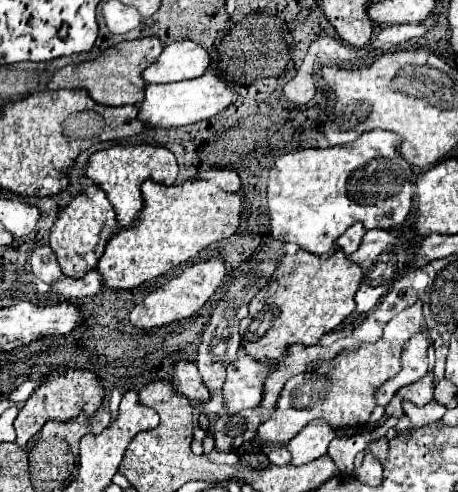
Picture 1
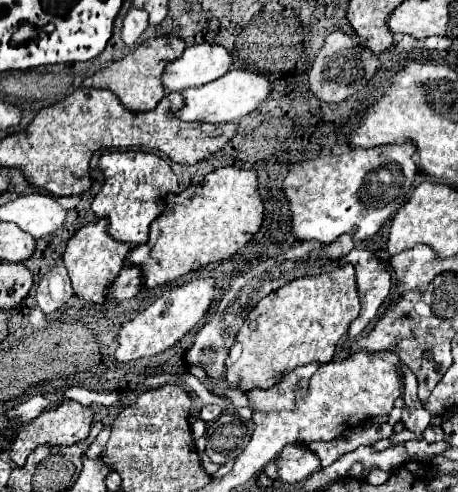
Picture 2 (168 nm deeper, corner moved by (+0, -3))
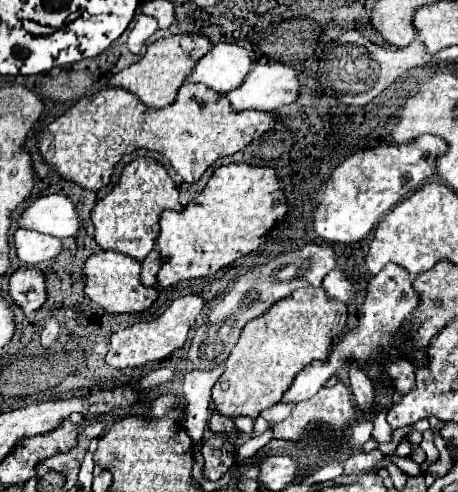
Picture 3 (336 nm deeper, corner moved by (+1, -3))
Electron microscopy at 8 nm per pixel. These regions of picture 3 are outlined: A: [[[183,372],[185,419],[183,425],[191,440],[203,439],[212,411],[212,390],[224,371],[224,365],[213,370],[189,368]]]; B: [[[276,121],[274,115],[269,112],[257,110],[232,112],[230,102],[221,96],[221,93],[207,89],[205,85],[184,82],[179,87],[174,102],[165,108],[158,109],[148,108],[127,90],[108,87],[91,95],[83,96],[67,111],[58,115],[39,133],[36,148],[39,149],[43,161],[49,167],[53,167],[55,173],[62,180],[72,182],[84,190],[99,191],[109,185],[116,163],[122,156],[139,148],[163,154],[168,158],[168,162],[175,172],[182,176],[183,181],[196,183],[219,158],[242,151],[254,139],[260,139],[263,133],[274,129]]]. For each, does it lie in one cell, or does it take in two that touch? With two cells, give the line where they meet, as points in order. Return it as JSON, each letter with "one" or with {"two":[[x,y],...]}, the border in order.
{"A":"one","B":"one"}

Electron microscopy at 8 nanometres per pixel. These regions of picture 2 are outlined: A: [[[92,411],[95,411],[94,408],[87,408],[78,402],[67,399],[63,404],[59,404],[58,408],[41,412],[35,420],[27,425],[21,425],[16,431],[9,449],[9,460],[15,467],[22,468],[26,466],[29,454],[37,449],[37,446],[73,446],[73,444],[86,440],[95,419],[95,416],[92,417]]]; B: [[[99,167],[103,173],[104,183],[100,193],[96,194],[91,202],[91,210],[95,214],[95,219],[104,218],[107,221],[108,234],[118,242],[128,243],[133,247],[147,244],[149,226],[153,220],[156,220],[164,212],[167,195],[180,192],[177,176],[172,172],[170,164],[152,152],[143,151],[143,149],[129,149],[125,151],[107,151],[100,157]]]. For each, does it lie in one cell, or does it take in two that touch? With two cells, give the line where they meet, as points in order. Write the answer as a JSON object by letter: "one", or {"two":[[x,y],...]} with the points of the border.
{"A":"one","B":"one"}

